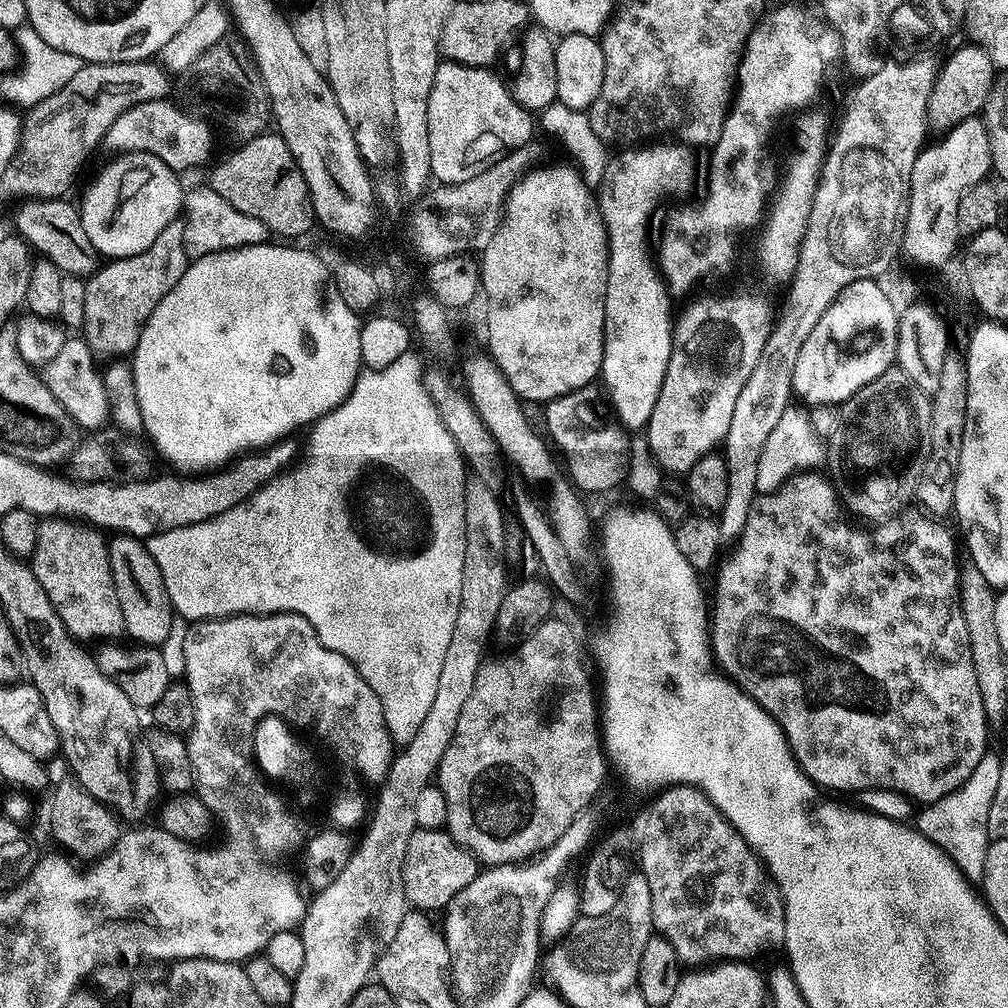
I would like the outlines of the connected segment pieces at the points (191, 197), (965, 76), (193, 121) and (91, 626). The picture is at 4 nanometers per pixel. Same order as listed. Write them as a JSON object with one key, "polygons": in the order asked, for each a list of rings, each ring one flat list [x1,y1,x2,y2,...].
{"polygons":[[[207,186,187,189,182,219,184,245,189,261,202,258,206,254,262,244,270,236,268,228,262,226,262,222,258,222,258,218,250,218,250,214,242,214,242,210,234,210,234,206,230,206,230,202,226,202,226,198,222,198,222,194,218,194]],[[967,46,960,48,945,64,939,65,936,84,928,103,928,127,936,134,943,134,948,129,958,126,958,122,973,119,983,109,992,91,992,85,998,79,998,69,992,62,991,55,982,48]],[[171,99,151,100,135,104,130,110,126,110,106,130,103,147,117,148,117,153,125,152,149,152,154,154,166,166,170,166,173,172,184,174,187,168,196,168,204,164,212,156,212,132,204,120,196,116,187,116,176,104,171,104]],[[44,518,40,520,40,529,38,530,38,542,34,554,30,558,30,563,34,574,38,578,38,582,42,582,42,590,46,590,46,598,50,598,50,602,54,606,54,610,58,610,58,614,62,618,62,622,66,626,66,630,75,636,81,642,89,642,88,640,104,640,100,642,108,642,111,636,125,635,125,628,122,616,122,606,118,602,118,593,115,589,114,574,111,573,110,558,108,557,108,543,105,533,97,530,84,522,77,522,72,518]]]}

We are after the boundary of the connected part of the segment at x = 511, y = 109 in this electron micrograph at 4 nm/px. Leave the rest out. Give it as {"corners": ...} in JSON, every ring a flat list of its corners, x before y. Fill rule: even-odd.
{"corners":[[444,60,436,67,434,86,430,90,430,106,428,107,428,129,430,130,430,166,432,180,441,184,457,184,474,178,474,174,482,174,482,170,490,170,506,154,525,147,534,130,534,116,527,108,523,108,513,98,509,85,504,84,488,68,475,68,465,64,455,64,452,60]]}

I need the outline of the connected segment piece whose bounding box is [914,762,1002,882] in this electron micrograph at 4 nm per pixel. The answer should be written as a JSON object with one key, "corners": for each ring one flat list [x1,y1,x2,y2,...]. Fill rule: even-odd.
{"corners":[[978,762,970,773,970,778,962,782,958,790,946,794,946,798,938,798,933,804,921,807,914,816,914,827,923,836,930,838,934,846,948,855,962,870,962,874,968,880,980,882,984,879,986,870,986,854,990,837,988,835,988,823,990,822,990,805,994,802,994,793,998,790,998,781,1002,774,1002,766,986,766]]}

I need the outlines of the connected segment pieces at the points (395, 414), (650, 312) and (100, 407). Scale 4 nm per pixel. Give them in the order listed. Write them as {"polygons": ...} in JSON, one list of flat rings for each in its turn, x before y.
{"polygons":[[[409,350,406,354,402,354,402,358,390,362,390,366,386,366,382,370,361,371,360,377,356,379,356,384,352,387,350,395,344,399,334,411,327,412,321,420,311,425,309,432,312,433,308,436,308,445,306,445,305,448,303,445,302,459,299,462,293,463,287,470,274,477,269,484,262,486,254,494,250,494,250,498,238,502,238,506,230,506,230,510,226,510,206,522,198,522,194,526,182,526,174,530,160,532,157,536,151,537,146,544,150,554,158,564,158,569,162,572,162,580,165,582,166,594,177,617,189,622,195,622,197,620,214,620,221,616,293,612,302,618,306,618,310,622,310,626,314,626,314,630,318,634,322,646,326,646,330,650,342,654,342,658,349,660,358,670,358,674,362,674,362,678,370,686,370,690,374,690,374,694,378,694,378,702,382,702,382,710,386,718,388,732,392,735,393,741,400,746,408,744,410,738,414,738,414,734,418,734,418,726,422,726,422,721,426,718,426,713,429,712,430,705,434,703,434,694,438,690,438,674,442,671,442,661,446,655,447,646,450,643,450,634,454,634,454,618,458,618,458,602,462,598,462,562,466,562,466,506,464,505,464,482,466,479,465,458,461,456,459,446,457,446,454,438,451,437,450,430,443,425,442,418,439,417,439,412,435,408,431,395,427,392,427,386,424,385,425,373,426,365,424,366,423,362,415,356,415,351,412,350]],[[652,142,647,146,632,146,627,150,611,157,606,166,604,180,598,187,598,199,600,201,600,213,604,218,604,225,608,231,608,281,606,282,606,322,604,323,604,366,602,369,602,381,608,387,608,396,612,399,612,408,616,411,616,417,625,429,632,428,647,429,650,414,654,414,654,402,658,402,658,390,662,390,662,382,666,378,666,366,670,366,670,354,672,353,672,330,674,327,674,311,672,312,672,300,670,289,662,275,657,261,654,259,654,252,648,249,648,219,652,216,652,211,656,208,659,200,664,200,667,196,684,196,692,188,692,179,696,176,696,164,692,161,691,147,680,142,672,144,660,144,664,142]],[[66,338,62,342,62,350,42,366,44,385,54,398,58,398,58,402,62,402,66,414,70,414,70,418,74,418,74,422,84,430,103,429,110,420,103,375,100,368,96,369,95,359,92,347,82,338]]]}

